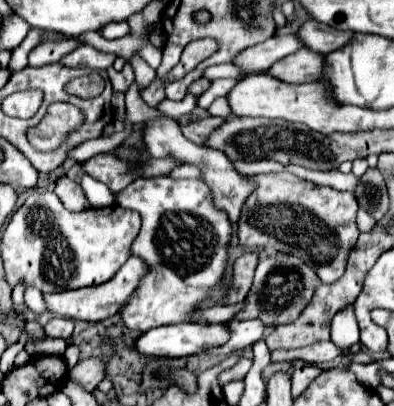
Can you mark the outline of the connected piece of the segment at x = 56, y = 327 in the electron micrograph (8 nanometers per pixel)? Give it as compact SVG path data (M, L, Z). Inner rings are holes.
M53 318L43 326L43 336L45 338L63 338L67 340L73 332L73 320L69 318Z

